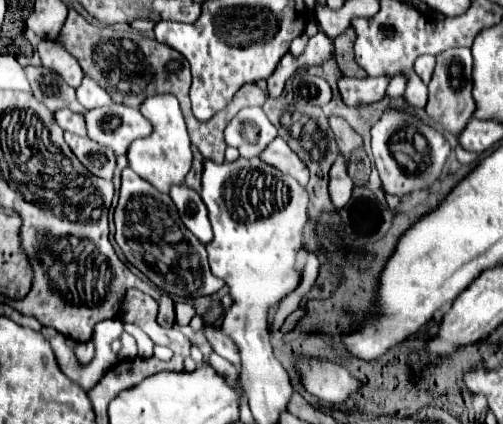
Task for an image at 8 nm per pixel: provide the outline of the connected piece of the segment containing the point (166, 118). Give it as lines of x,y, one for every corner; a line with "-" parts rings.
164,93
160,97
148,97
140,105
140,113
152,123
154,131
152,135
138,139
128,149
128,165
148,183
152,183
160,193
168,193
172,185
184,183
186,173
192,165
192,151
190,151
190,139
186,133
184,117
178,105
178,99
170,93

